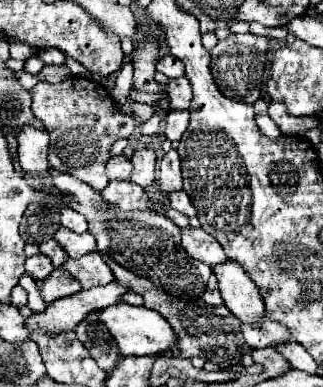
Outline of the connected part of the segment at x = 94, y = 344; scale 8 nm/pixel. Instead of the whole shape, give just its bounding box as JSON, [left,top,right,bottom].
[74,311,120,371]

